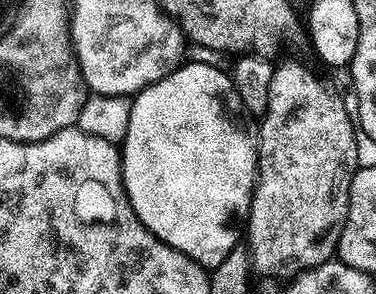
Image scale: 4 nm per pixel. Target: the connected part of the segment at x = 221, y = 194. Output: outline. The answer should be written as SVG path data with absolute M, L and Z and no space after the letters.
M188 61L181 64L170 75L158 79L158 83L147 85L139 93L132 97L130 107L130 127L126 127L126 135L122 142L122 168L124 171L124 190L138 215L138 219L158 239L162 239L170 247L182 251L190 259L194 259L202 268L211 270L230 255L235 245L241 244L242 230L248 220L248 209L252 206L252 190L256 187L256 164L258 163L258 140L257 130L248 120L247 112L237 108L238 98L235 89L232 88L231 76L219 65L207 65L197 61Z

